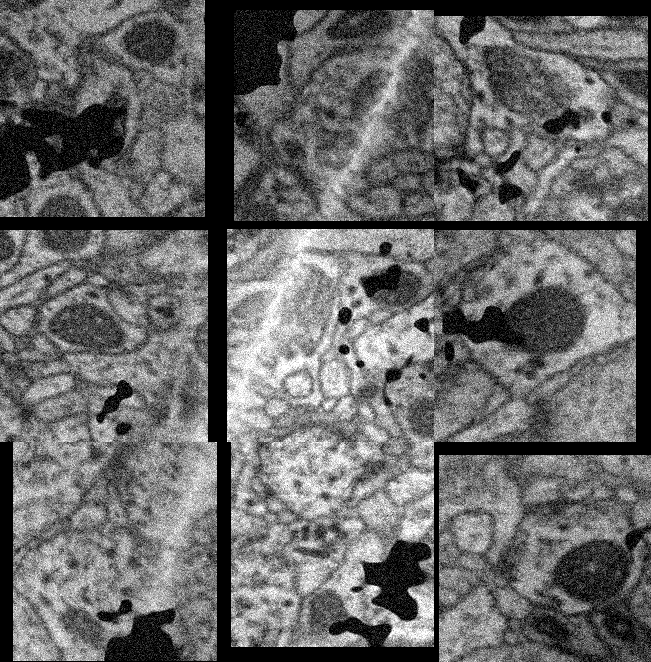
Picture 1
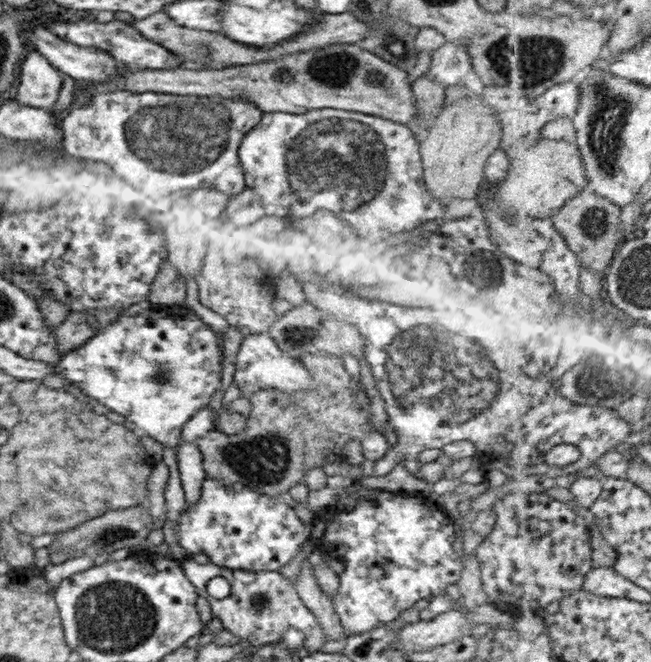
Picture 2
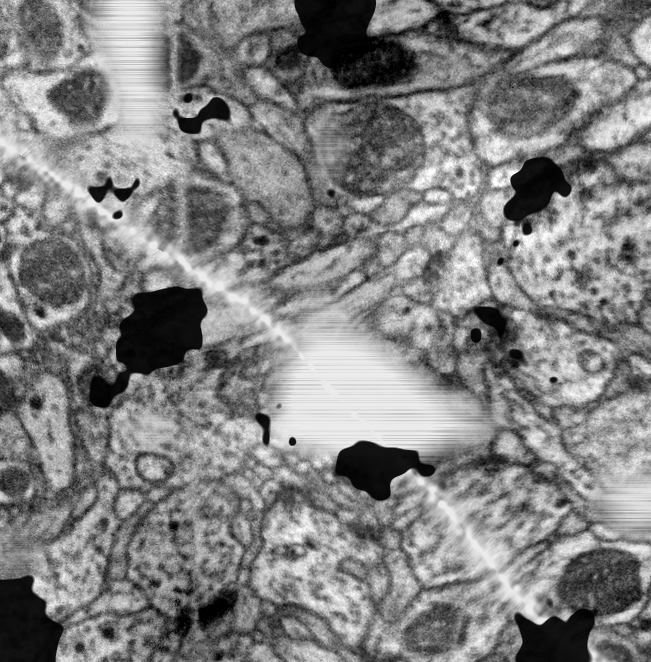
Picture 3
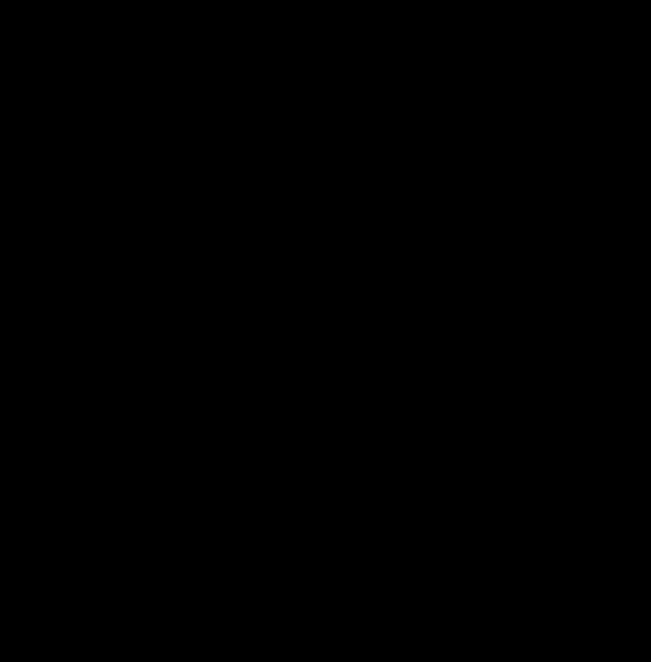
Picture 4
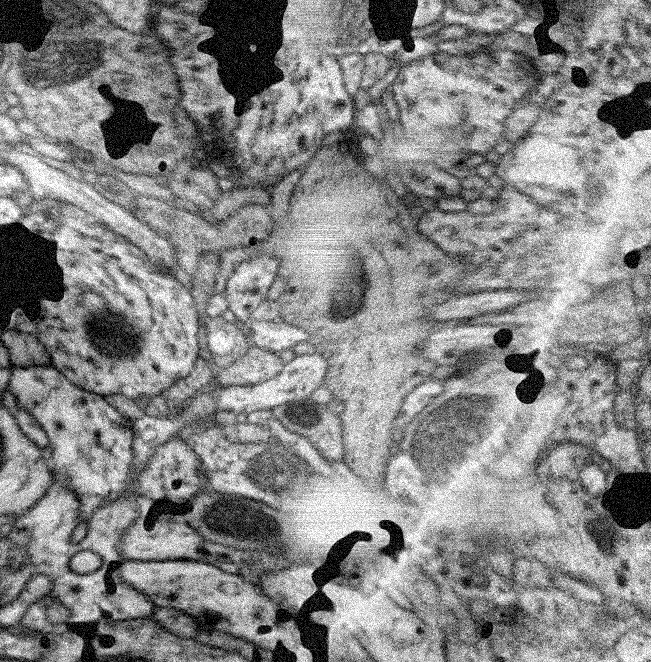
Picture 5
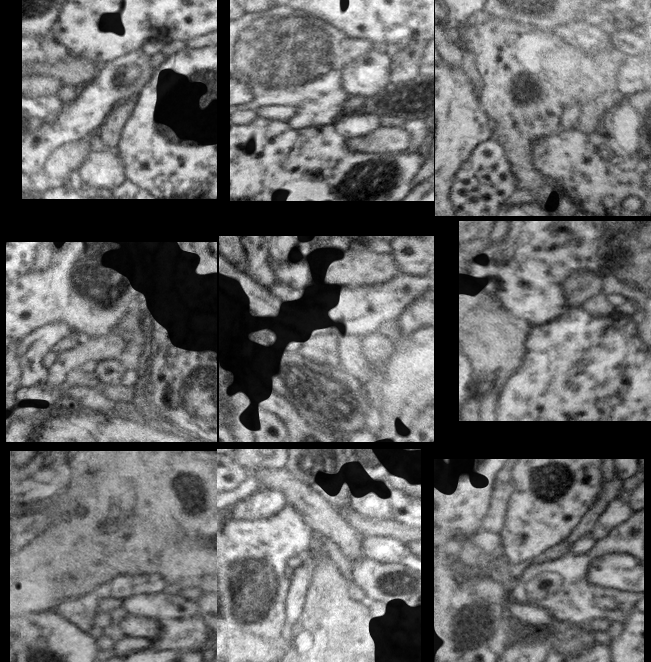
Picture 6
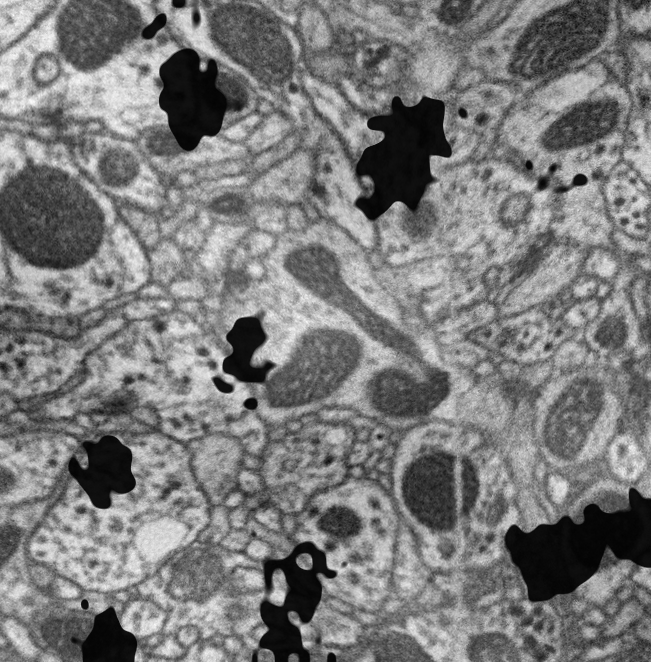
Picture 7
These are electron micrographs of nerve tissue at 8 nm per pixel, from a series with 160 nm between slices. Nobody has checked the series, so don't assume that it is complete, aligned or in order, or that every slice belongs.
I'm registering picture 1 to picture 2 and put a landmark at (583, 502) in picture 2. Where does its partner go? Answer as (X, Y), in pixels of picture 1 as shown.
(101, 439)

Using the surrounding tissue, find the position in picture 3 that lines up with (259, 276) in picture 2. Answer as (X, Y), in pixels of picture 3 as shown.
(436, 268)

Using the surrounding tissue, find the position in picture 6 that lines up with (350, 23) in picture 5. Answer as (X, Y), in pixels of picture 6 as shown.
(267, 42)

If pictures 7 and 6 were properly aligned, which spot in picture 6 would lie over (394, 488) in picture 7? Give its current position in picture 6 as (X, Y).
(89, 661)

